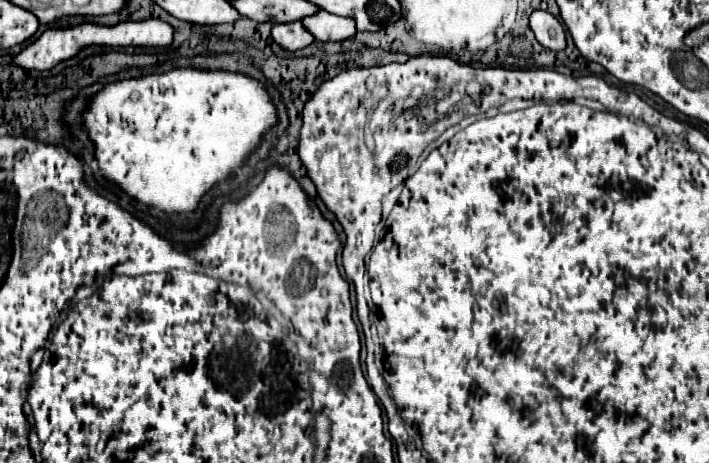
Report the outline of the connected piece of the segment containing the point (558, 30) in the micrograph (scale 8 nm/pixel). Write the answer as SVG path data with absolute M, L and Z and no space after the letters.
M535 10L529 16L529 26L537 42L549 50L565 50L565 30L563 24L545 10Z

